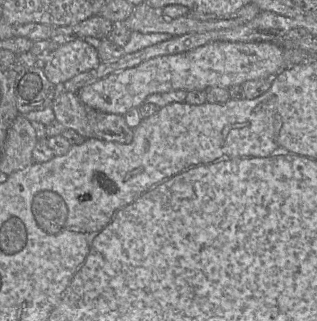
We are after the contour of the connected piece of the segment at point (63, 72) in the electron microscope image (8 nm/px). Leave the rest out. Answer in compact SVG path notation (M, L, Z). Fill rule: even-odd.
M76 39L51 51L42 69L52 84L62 85L74 76L97 67L100 62L92 45L84 39Z

